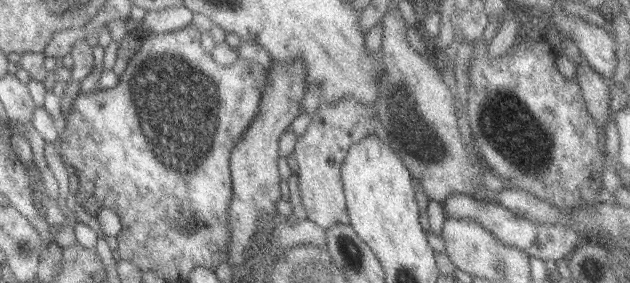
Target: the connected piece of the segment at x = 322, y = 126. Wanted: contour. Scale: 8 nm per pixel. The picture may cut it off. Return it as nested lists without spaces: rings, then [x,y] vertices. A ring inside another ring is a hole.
[[[343,97],[340,101],[321,104],[311,116],[302,136],[296,137],[289,159],[296,161],[297,187],[300,203],[308,220],[326,229],[333,225],[349,225],[345,199],[340,179],[340,166],[347,149],[369,134],[378,133],[382,137],[382,126],[374,112],[353,97]]]

